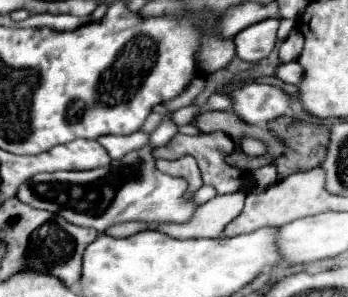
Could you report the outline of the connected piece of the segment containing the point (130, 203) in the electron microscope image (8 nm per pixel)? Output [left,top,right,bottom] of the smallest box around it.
[17,106,215,232]

